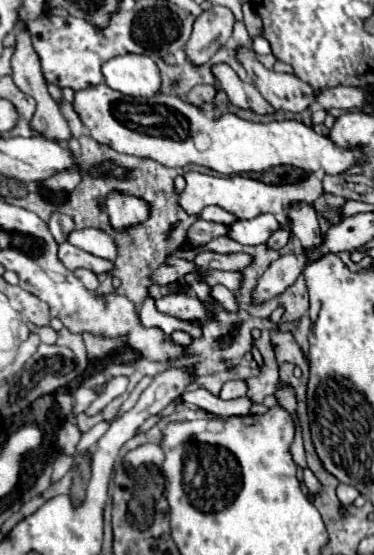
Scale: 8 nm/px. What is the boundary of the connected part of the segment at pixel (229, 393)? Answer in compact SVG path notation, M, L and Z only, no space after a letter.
M230 380L224 384L222 392L220 392L220 398L224 400L232 400L232 398L240 398L240 396L246 396L248 392L248 386L244 380Z

